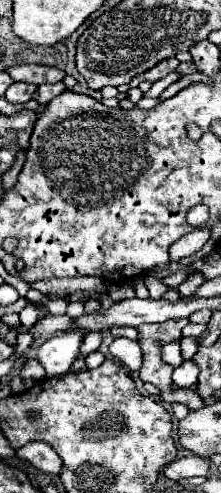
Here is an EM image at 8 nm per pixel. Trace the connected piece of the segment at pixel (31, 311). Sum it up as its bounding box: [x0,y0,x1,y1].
[19,301,38,330]

